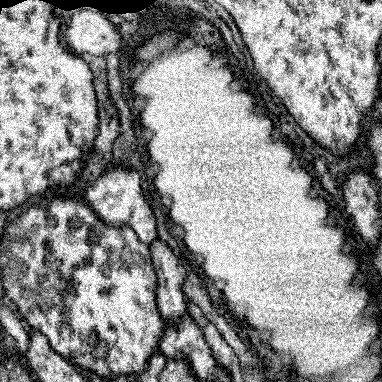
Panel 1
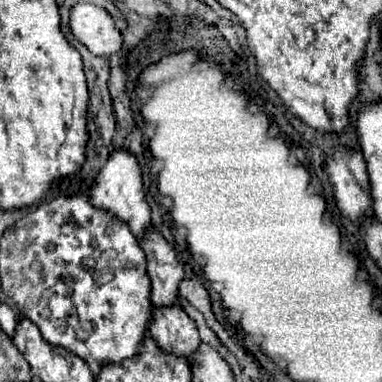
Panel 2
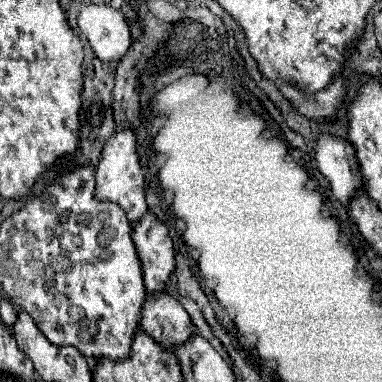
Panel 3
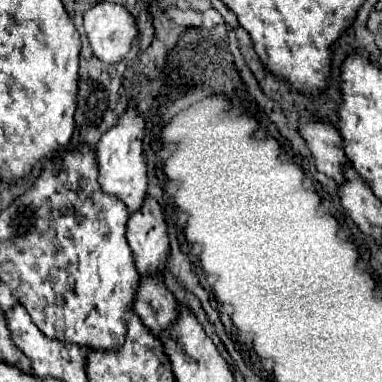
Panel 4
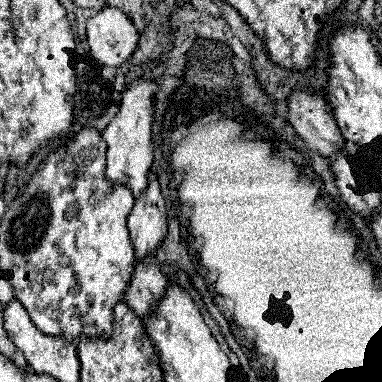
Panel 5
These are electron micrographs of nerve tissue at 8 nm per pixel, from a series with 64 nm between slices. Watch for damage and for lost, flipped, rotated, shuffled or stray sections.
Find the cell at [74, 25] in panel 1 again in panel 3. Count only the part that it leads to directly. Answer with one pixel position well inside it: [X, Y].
[109, 33]

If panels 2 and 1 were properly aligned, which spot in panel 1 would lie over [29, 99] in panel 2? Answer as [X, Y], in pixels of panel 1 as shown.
[30, 100]

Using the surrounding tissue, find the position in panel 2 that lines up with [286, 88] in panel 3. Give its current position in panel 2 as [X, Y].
[286, 87]

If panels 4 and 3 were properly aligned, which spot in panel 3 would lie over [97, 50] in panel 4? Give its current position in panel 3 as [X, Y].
[97, 50]

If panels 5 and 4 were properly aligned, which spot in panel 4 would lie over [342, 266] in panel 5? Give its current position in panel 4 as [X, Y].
[342, 271]

